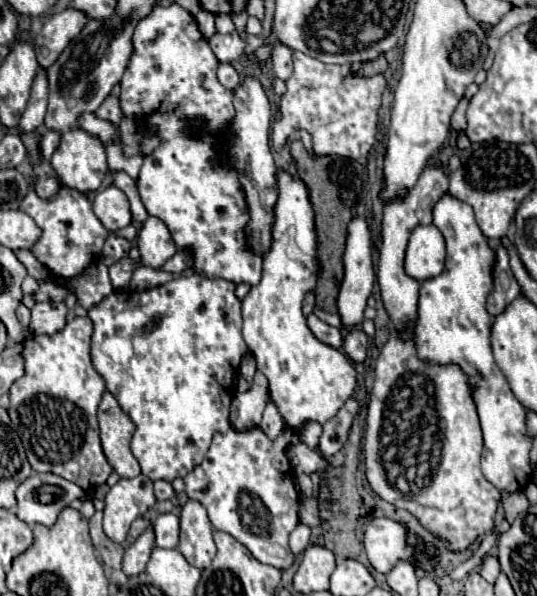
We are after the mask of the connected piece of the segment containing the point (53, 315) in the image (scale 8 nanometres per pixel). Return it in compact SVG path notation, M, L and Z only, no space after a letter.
M38 302L32 308L30 330L34 334L56 334L66 324L68 308L64 302Z

